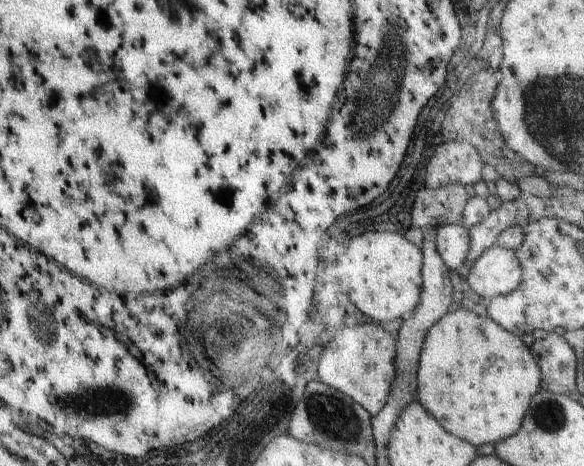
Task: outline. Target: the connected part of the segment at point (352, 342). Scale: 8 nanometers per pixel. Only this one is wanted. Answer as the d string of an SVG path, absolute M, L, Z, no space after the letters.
M377 323L344 326L336 338L332 338L318 358L316 376L320 383L348 396L370 417L375 416L387 402L389 385L395 378L395 341Z

